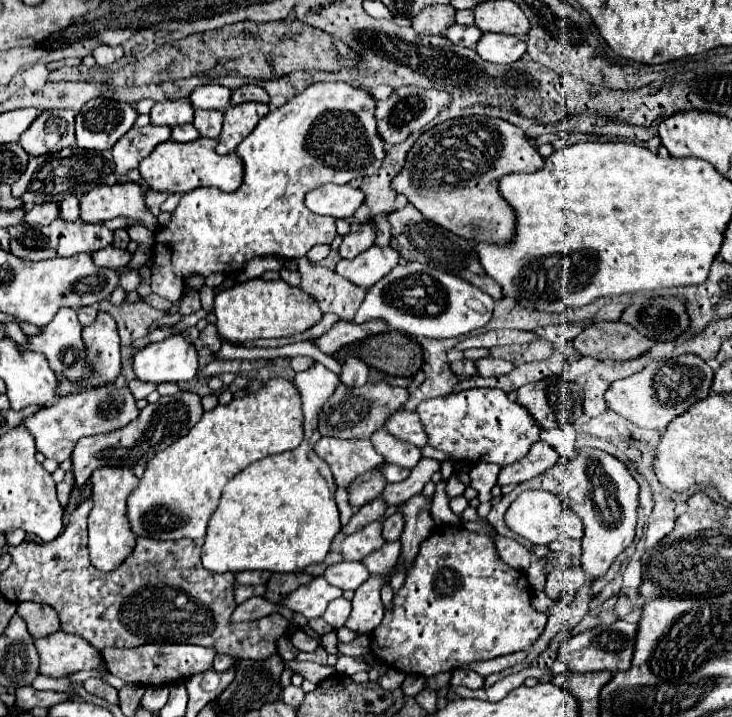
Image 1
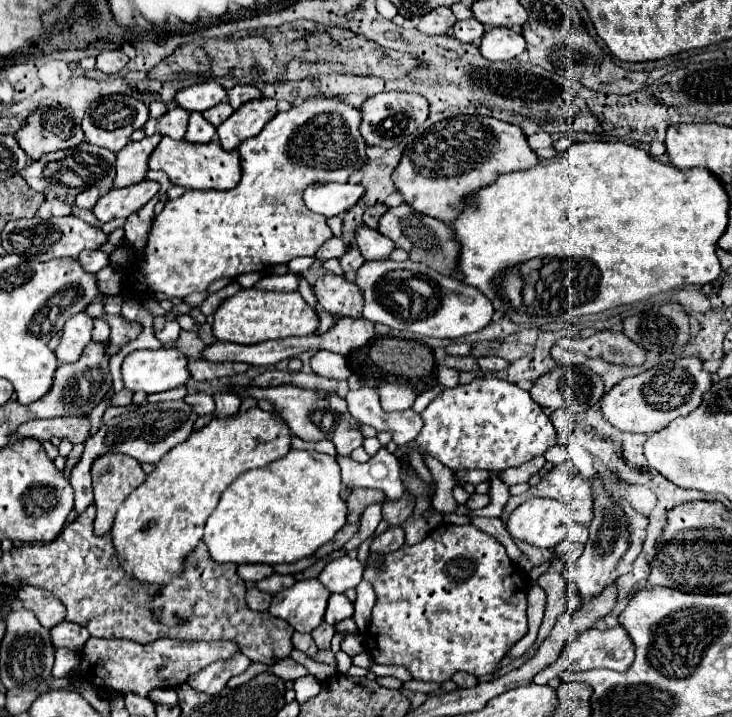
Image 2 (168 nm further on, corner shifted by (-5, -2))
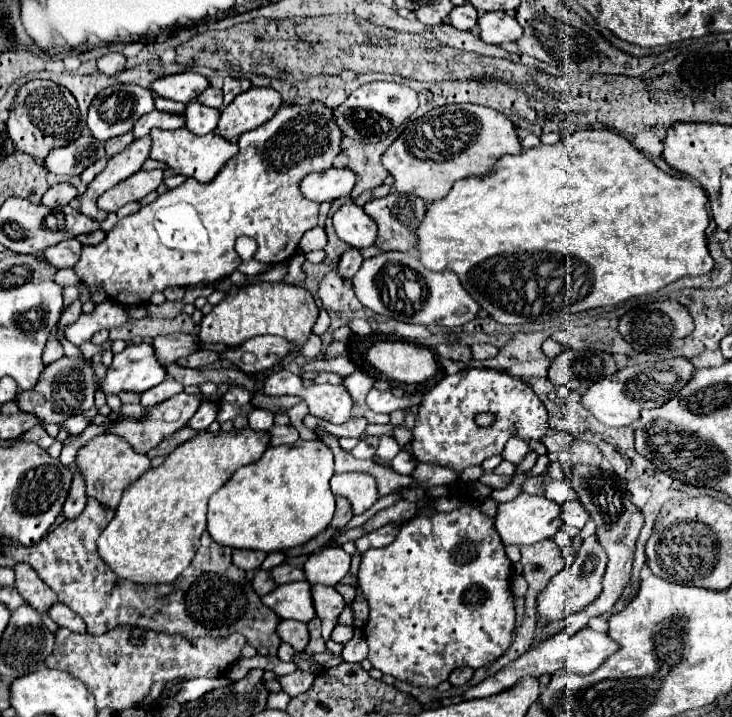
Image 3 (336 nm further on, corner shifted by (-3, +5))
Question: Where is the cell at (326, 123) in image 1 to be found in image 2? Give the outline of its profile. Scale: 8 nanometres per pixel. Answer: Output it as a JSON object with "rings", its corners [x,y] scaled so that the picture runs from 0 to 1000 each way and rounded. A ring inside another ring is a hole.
{"rings":[[[443,132],[423,135],[407,149],[396,149],[388,158],[377,158],[361,183],[344,194],[336,194],[328,205],[331,250],[314,266],[292,264],[257,264],[249,275],[227,280],[219,300],[210,303],[202,339],[197,347],[197,367],[191,381],[180,386],[189,406],[221,406],[230,414],[254,414],[265,406],[281,406],[292,389],[322,389],[339,378],[358,378],[380,367],[396,367],[402,358],[429,356],[448,333],[454,322],[445,303],[415,289],[413,266],[423,255],[473,255],[478,241],[503,227],[497,191],[492,188],[492,152]]]}

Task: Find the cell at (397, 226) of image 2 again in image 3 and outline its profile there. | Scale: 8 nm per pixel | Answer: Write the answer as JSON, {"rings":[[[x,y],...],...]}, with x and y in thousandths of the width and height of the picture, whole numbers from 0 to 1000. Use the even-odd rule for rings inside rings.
{"rings":[[[527,271],[497,285],[497,296],[514,307],[516,332],[514,343],[522,349],[560,349],[566,351],[563,321],[574,312],[582,285],[566,271]]]}

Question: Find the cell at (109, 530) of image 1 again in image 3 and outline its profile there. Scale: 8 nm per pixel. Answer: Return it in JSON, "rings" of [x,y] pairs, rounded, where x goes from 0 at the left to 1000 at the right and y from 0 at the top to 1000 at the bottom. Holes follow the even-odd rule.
{"rings":[[[145,603],[139,608],[126,611],[117,622],[112,622],[104,633],[101,653],[112,661],[117,672],[117,689],[139,700],[145,709],[158,709],[167,686],[186,672],[199,656],[205,656],[205,639],[199,633],[183,630],[172,614],[164,614],[158,605]]]}

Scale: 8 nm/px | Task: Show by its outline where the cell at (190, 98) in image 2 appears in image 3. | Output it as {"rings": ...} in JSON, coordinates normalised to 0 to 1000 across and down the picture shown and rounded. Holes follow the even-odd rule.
{"rings":[[[246,100],[246,103],[232,103],[232,106],[221,106],[216,112],[210,112],[205,117],[205,123],[221,134],[221,137],[232,137],[240,142],[262,142],[268,139],[268,134],[281,126],[287,117],[276,103],[268,100]]]}

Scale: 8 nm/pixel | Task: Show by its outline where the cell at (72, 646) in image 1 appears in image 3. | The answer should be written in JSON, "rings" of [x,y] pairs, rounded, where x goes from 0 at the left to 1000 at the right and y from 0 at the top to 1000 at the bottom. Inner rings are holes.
{"rings":[[[74,840],[71,848],[66,851],[66,856],[68,856],[68,862],[71,862],[79,873],[87,873],[87,876],[93,876],[93,879],[98,879],[98,881],[107,881],[107,884],[115,884],[115,881],[117,881],[115,865],[112,865],[107,856],[101,856],[101,854],[98,854],[90,842],[85,842],[85,840]]]}

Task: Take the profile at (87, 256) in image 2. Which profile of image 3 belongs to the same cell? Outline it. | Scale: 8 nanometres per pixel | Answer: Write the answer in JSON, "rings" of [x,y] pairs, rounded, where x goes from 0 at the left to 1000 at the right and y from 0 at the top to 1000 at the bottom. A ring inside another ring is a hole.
{"rings":[[[101,332],[101,335],[87,335],[74,346],[63,346],[57,357],[68,363],[68,368],[74,368],[77,374],[98,374],[107,365],[109,351],[112,351],[112,340]]]}

